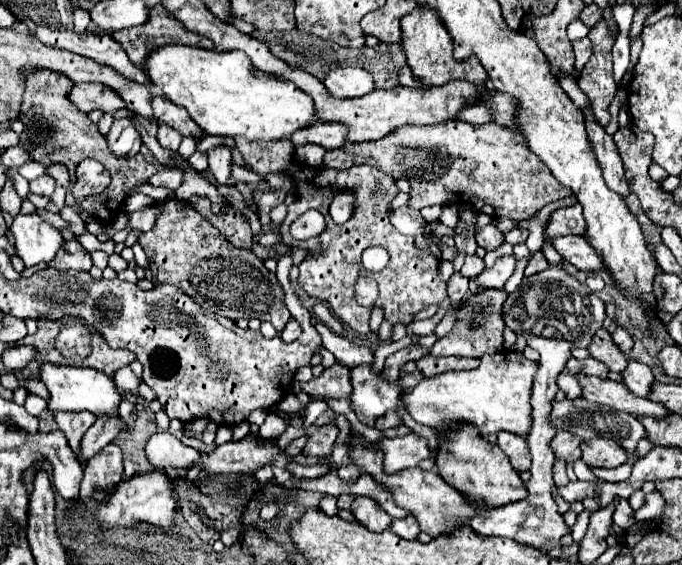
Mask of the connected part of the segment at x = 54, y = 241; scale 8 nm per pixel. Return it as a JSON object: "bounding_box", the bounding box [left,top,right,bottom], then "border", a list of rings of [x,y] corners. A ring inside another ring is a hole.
{"bounding_box":[12,213,62,267],"border":[[[38,213],[18,215],[12,223],[12,233],[16,237],[16,251],[32,267],[40,261],[52,261],[62,247],[62,233],[46,223]]]}

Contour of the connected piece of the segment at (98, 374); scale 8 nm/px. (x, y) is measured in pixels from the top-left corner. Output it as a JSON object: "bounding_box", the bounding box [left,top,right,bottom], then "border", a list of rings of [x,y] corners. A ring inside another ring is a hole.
{"bounding_box":[40,363,122,417],"border":[[[44,363],[40,371],[40,379],[52,395],[48,401],[50,411],[90,411],[96,417],[118,417],[122,395],[116,389],[114,377],[106,377],[106,373],[90,367],[54,367],[50,363]]]}

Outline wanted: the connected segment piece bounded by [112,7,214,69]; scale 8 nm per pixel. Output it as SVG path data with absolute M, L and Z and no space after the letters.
M158 7L150 9L150 17L146 23L132 27L132 29L116 31L112 37L118 43L122 43L130 61L142 69L146 63L146 57L162 45L178 43L178 45L196 45L204 49L214 49L214 43L210 39L190 33L180 21L162 19L158 13Z

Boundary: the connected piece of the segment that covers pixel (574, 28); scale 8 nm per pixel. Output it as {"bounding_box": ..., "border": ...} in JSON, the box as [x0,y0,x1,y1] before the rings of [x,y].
{"bounding_box":[568,21,590,41],"border":[[[572,21],[572,23],[568,25],[568,39],[570,39],[570,41],[582,39],[582,37],[588,35],[588,31],[590,31],[590,29],[588,29],[582,21]]]}

